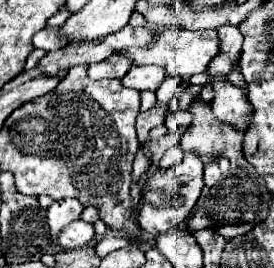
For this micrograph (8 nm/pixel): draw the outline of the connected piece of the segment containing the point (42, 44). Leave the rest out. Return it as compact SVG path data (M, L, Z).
M45 27L39 33L33 35L33 45L35 49L43 49L43 51L57 51L61 49L65 43L65 39L61 39L59 35L61 27Z

